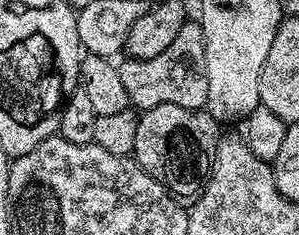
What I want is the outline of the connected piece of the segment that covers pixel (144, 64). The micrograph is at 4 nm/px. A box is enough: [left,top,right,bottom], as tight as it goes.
[117,21,208,112]

